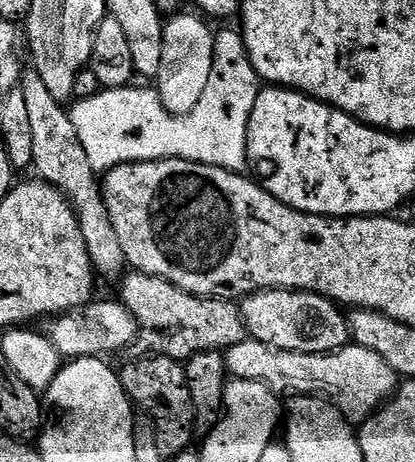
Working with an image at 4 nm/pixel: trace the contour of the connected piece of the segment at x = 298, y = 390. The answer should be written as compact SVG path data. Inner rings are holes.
M246 337L244 342L224 351L224 355L226 371L234 379L257 382L277 396L302 394L305 398L322 398L330 402L332 409L350 424L367 421L397 393L399 385L399 375L393 371L391 364L387 364L387 360L383 360L383 356L356 344L330 354L308 354L270 350L267 344Z

